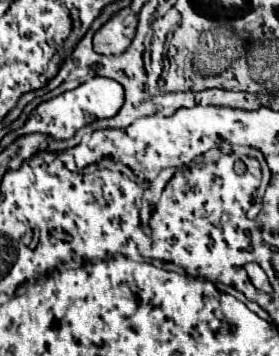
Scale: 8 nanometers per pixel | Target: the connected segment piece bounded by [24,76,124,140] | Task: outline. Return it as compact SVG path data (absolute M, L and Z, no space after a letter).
M98 76L98 78L92 78L84 84L80 84L78 88L74 88L70 92L64 92L52 100L38 104L32 110L32 114L28 116L24 130L30 128L30 132L42 132L56 140L66 140L66 138L72 138L74 132L80 130L82 126L86 126L98 118L114 116L122 104L124 104L124 88L116 80Z

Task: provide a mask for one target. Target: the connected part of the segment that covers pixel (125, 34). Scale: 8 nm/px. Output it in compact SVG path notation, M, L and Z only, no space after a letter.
M132 6L118 10L96 34L94 34L94 50L100 54L120 54L130 46L136 24L138 10Z

